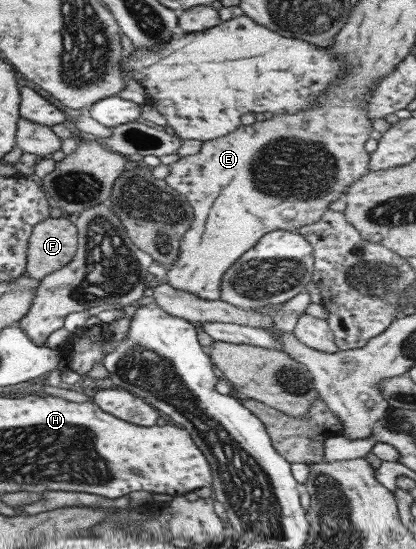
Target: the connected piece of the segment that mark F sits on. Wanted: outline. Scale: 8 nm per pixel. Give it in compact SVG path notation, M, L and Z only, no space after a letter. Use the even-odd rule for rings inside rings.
M48 217L31 234L31 261L25 275L41 280L73 259L77 247L77 227L67 218Z

